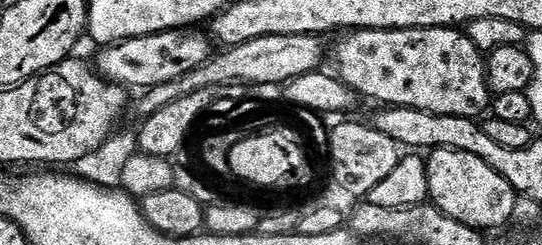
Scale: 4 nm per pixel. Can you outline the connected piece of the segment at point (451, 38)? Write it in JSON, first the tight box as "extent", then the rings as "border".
{"extent":[331,27,491,118],"border":[[[446,27],[444,29],[359,29],[348,34],[349,37],[337,50],[332,50],[331,66],[332,72],[343,83],[347,83],[356,90],[362,97],[370,97],[373,101],[381,101],[382,106],[392,107],[411,107],[419,111],[431,111],[435,115],[459,115],[460,117],[480,118],[480,113],[490,108],[491,90],[489,87],[489,74],[487,72],[487,61],[480,49],[475,47],[475,43],[471,43],[468,32],[462,31],[457,27]]]}

